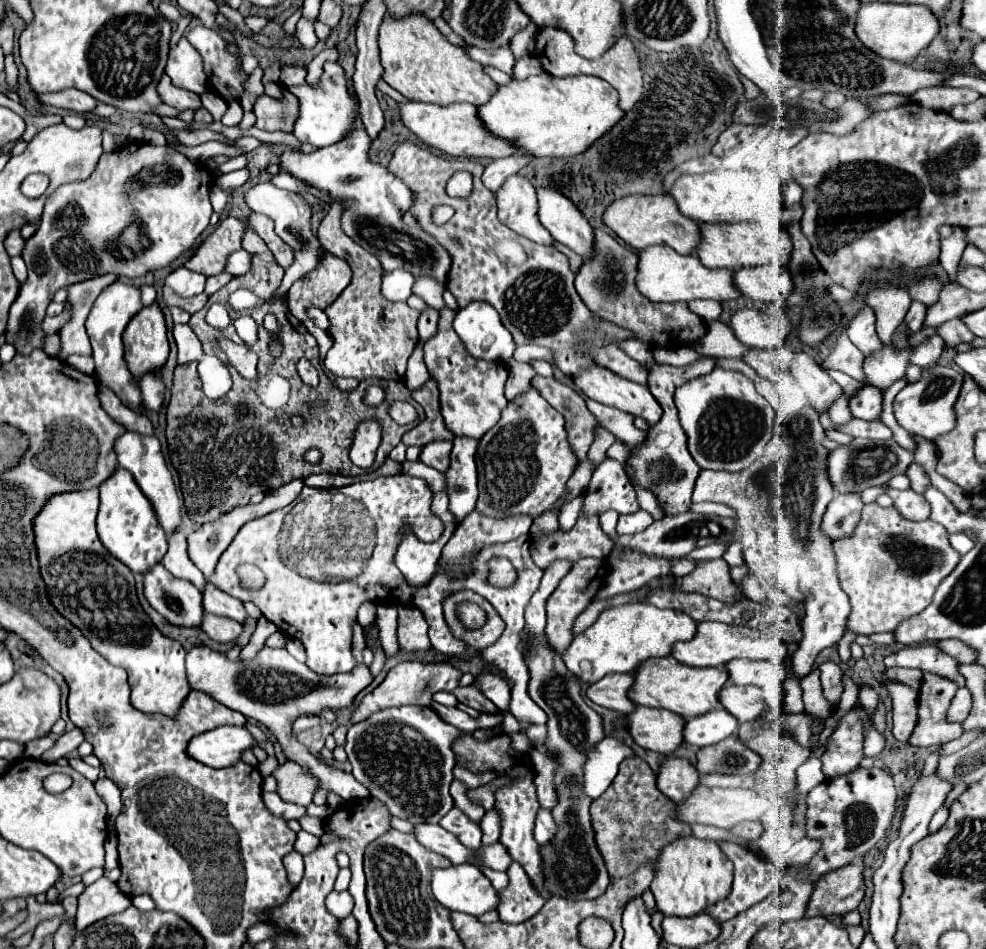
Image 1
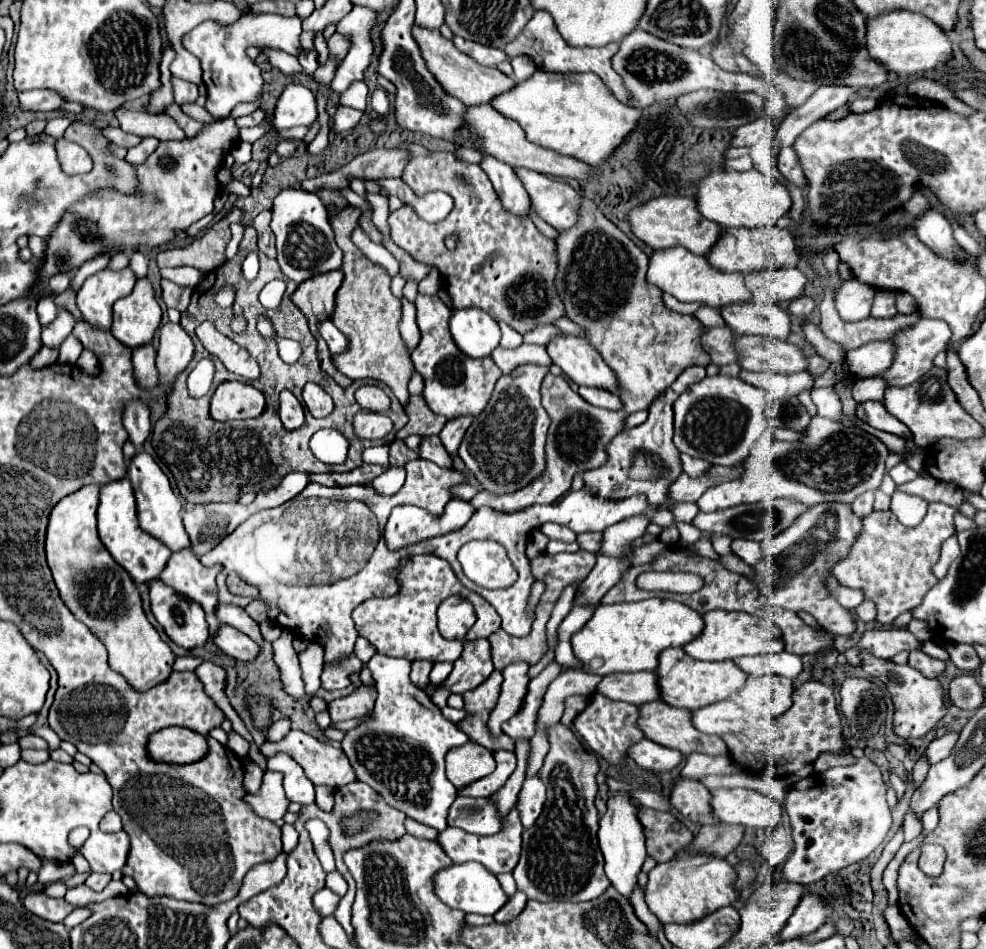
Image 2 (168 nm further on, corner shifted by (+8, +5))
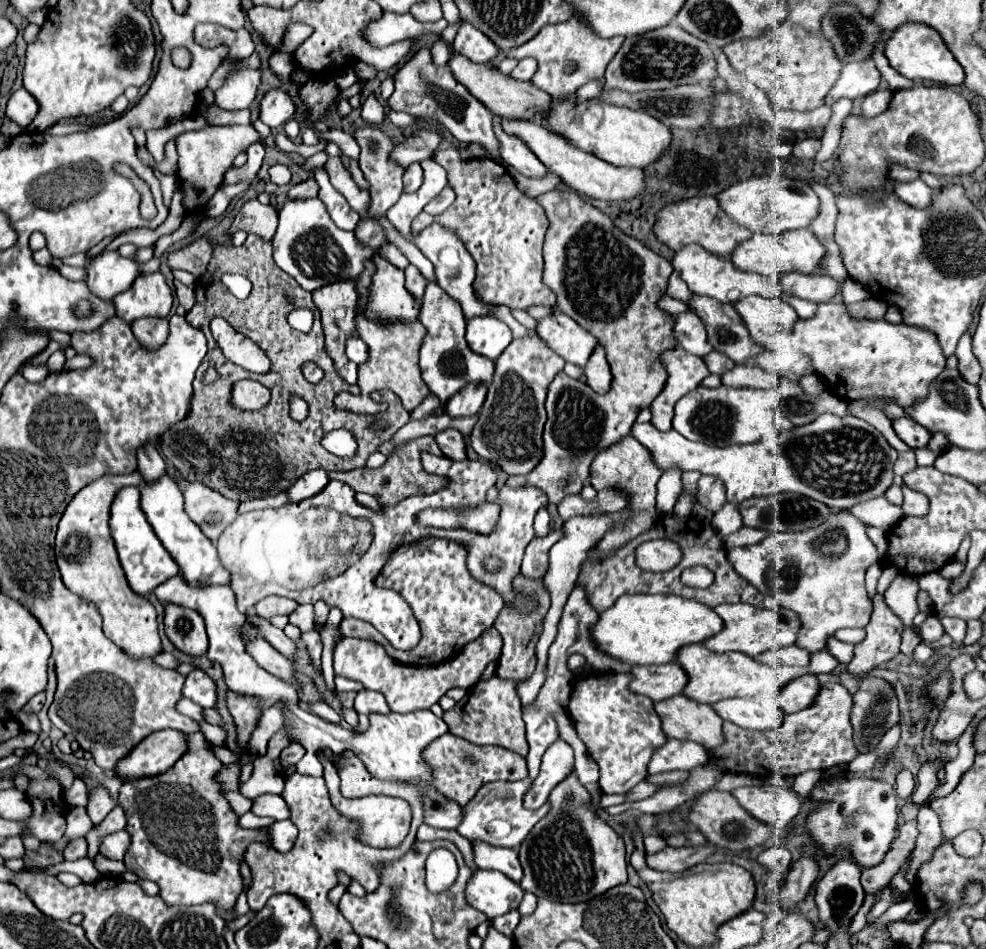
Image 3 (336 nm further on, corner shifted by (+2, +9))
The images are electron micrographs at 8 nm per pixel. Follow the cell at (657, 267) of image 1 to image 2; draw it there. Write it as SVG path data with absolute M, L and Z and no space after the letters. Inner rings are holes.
M675 246L669 250L659 250L649 260L647 282L657 286L659 290L675 296L681 302L701 302L711 308L723 308L735 302L749 302L751 292L747 290L741 274L725 274L715 270L705 256L697 256L683 246Z

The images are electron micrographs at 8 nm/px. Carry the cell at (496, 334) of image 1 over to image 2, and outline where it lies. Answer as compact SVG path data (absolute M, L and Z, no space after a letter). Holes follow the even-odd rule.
M479 308L457 310L451 316L449 326L459 350L471 358L485 358L499 346L499 324Z

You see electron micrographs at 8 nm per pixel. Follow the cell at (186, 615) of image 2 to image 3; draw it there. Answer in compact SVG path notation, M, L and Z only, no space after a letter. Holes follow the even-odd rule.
M165 604L165 634L189 656L201 656L207 650L207 632L199 612L179 604Z

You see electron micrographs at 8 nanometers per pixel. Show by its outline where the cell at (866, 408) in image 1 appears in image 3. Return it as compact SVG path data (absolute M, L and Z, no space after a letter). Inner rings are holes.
M905 416L903 418L893 418L891 426L897 432L897 436L911 448L923 448L923 446L929 444L931 432L911 418L905 418Z

